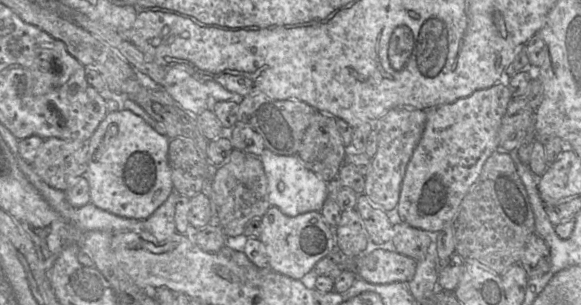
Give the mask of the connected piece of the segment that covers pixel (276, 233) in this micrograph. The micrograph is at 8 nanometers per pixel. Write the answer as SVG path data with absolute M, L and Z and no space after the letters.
M270 206L261 217L261 234L269 268L295 280L311 273L316 263L336 249L335 235L320 211L310 211L297 216L285 215L276 206Z

